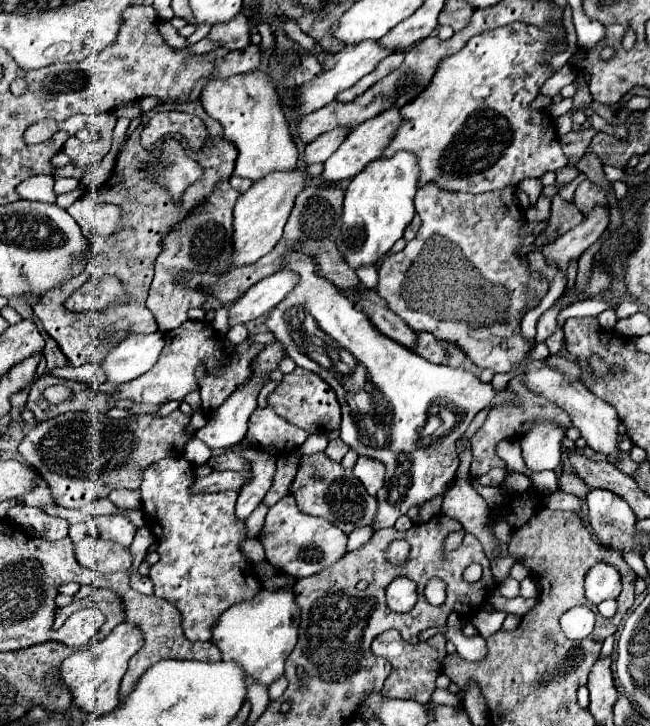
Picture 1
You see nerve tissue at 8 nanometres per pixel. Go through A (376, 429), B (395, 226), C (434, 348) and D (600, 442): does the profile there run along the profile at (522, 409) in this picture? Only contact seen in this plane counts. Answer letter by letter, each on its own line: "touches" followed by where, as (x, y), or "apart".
A: touches (505, 401)
B: apart
C: apart
D: touches (546, 398)

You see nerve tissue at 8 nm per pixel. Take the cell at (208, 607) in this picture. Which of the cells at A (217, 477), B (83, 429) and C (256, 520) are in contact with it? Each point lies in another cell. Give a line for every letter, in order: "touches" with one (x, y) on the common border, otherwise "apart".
A: touches (209, 492)
B: touches (155, 463)
C: touches (246, 530)

